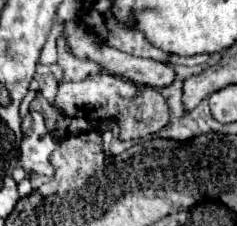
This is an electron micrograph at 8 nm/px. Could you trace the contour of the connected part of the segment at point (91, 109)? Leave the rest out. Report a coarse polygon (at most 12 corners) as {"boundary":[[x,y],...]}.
{"boundary":[[88,76],[58,88],[66,116],[118,118],[120,138],[168,124],[150,86]]}

